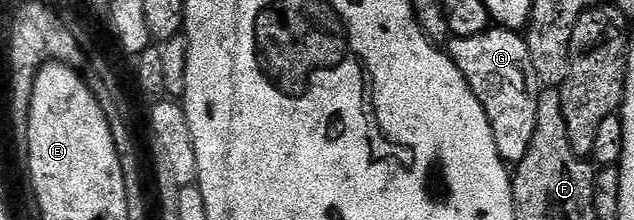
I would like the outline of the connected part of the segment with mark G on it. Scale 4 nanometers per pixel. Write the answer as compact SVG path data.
M492 26L473 38L454 37L449 44L449 55L489 118L500 158L511 166L521 163L529 150L529 142L533 142L533 130L537 130L537 106L541 91L526 39L518 31Z

